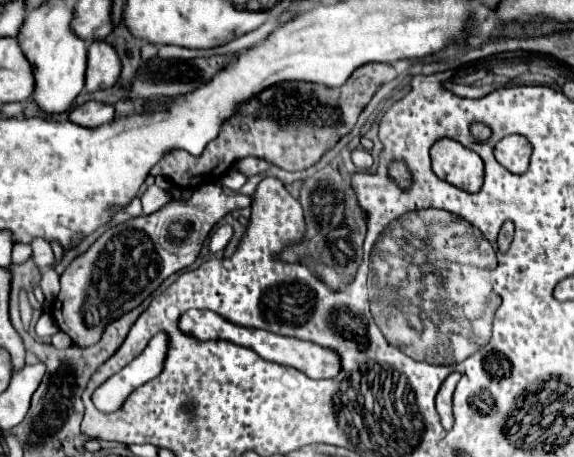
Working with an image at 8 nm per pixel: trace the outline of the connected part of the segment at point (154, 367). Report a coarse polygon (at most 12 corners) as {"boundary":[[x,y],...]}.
{"boundary":[[155,335],[133,363],[93,393],[103,413],[163,371],[167,337]]}

